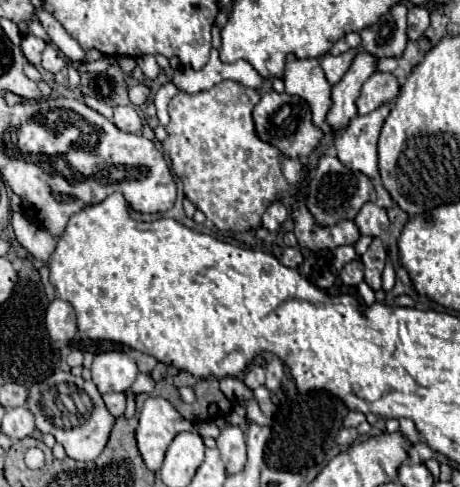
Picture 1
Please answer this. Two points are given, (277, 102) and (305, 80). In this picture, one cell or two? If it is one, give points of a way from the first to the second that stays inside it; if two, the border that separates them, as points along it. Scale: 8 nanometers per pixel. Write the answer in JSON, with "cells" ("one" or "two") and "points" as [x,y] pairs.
{"cells":"two","points":[[286,92],[289,95],[305,99],[310,105],[312,120],[315,122],[315,125],[322,127]]}

